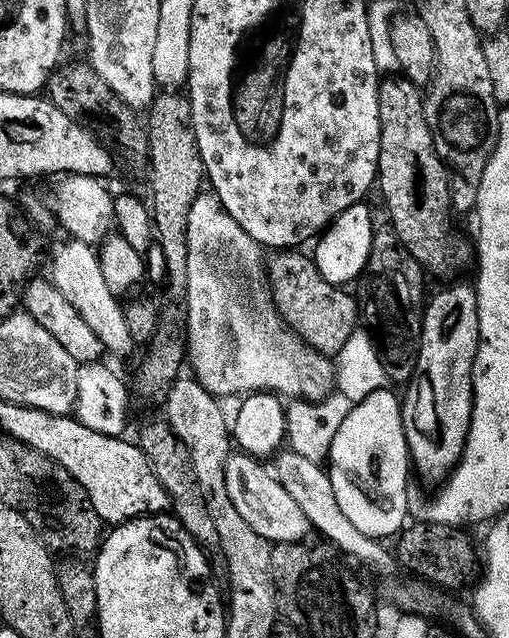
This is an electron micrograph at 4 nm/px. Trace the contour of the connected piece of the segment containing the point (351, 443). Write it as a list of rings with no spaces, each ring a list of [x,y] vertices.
[[[386,386],[378,388],[362,401],[351,403],[348,418],[332,438],[328,457],[332,490],[340,510],[360,534],[375,538],[401,533],[408,520],[406,479],[412,476],[412,461],[402,425],[402,402],[399,393],[389,390],[394,391]]]

